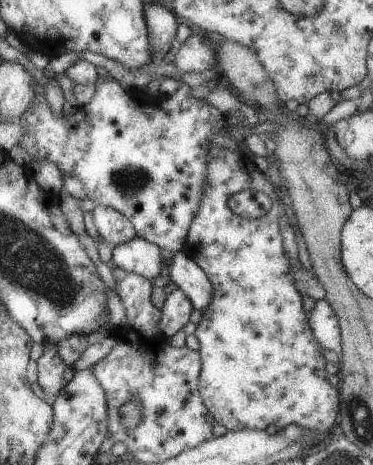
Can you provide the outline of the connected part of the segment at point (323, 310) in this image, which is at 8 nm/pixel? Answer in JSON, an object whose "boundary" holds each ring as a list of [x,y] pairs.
{"boundary":[[[316,300],[309,316],[309,324],[313,329],[318,343],[324,349],[332,349],[340,355],[343,345],[341,342],[341,327],[336,312],[328,300]]]}

